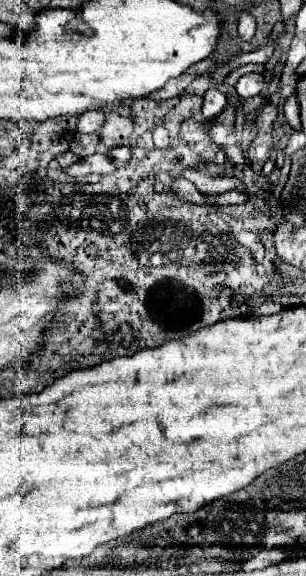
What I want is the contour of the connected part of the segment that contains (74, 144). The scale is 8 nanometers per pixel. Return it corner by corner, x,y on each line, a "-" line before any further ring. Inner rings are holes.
73,135
69,141
69,151
75,153
79,159
97,153
97,135

